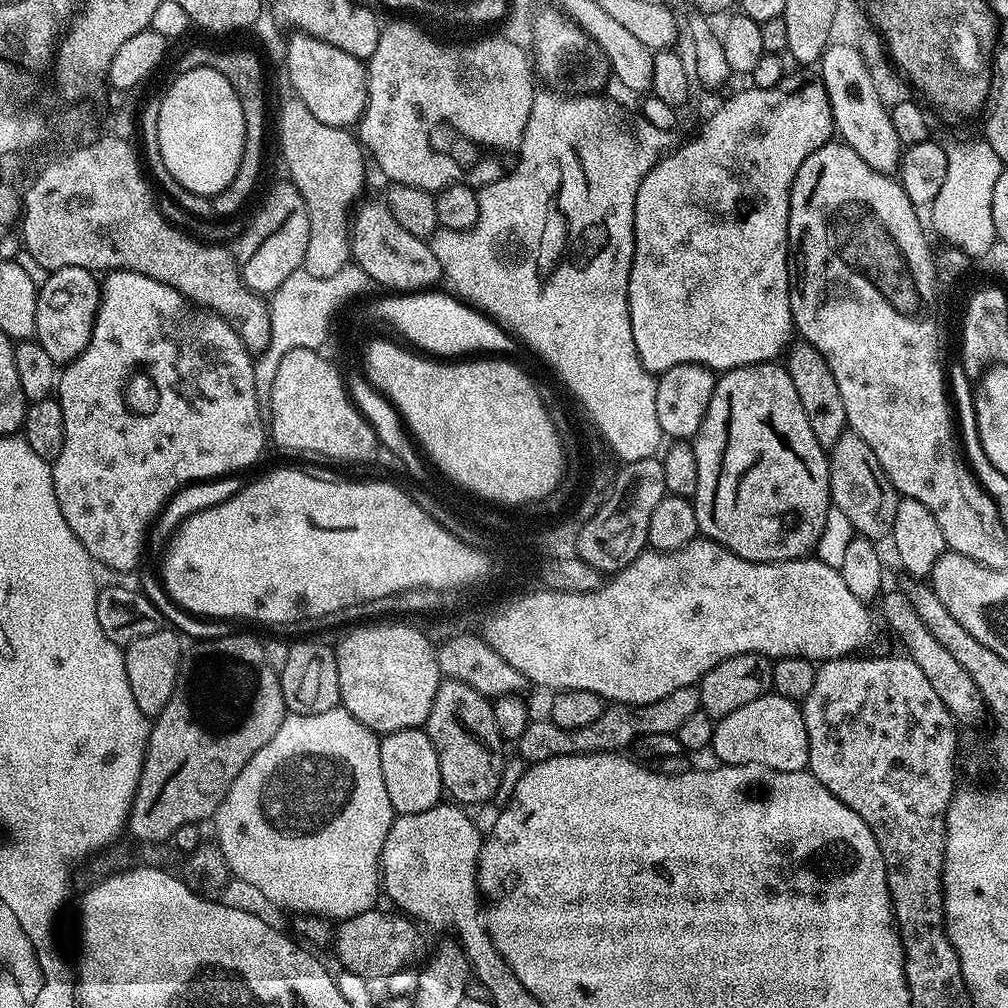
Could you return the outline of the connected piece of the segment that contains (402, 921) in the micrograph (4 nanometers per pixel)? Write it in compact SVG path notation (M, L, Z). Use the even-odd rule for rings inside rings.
M380 911L363 912L339 921L334 930L336 956L341 966L348 971L345 973L369 982L383 981L384 977L394 974L400 968L409 967L413 963L412 959L420 952L421 929L403 914Z

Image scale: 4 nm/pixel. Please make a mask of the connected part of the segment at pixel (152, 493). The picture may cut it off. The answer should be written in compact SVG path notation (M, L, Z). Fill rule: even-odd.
M113 270L103 277L92 337L81 356L63 365L58 376L58 399L62 406L62 422L66 422L66 438L62 442L62 454L51 461L51 466L54 494L58 498L62 518L66 518L66 524L74 530L82 546L86 546L93 561L116 572L132 572L139 566L144 539L148 532L150 536L150 529L156 523L157 514L164 509L164 503L179 488L193 482L243 473L243 468L250 467L263 454L264 440L266 444L266 420L260 417L262 401L256 396L254 382L254 356L240 335L228 325L227 320L193 304L178 290L166 286L166 282L158 282L154 278L146 278L146 274L130 270Z

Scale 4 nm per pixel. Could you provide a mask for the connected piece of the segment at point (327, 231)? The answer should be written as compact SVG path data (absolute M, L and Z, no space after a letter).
M291 99L280 108L276 132L280 135L280 152L288 167L287 179L302 194L310 218L310 238L306 242L303 271L314 278L334 278L334 274L350 262L350 209L361 199L366 153L349 129L326 126L326 122L310 114L306 102Z

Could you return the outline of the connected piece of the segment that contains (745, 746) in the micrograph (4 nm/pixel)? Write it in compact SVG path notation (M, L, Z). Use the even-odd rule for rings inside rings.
M775 694L754 698L754 702L746 702L746 706L734 710L734 714L726 714L715 721L710 752L720 759L717 761L721 765L757 764L779 772L805 771L808 766L808 739L801 705L795 700L787 700L786 697Z

